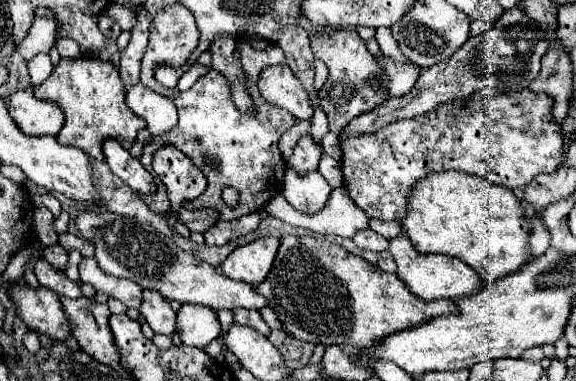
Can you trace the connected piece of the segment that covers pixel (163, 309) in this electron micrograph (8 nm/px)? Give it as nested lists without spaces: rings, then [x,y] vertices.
[[[144,290],[140,314],[146,318],[146,322],[156,334],[166,334],[166,336],[176,334],[176,312],[160,294]]]

